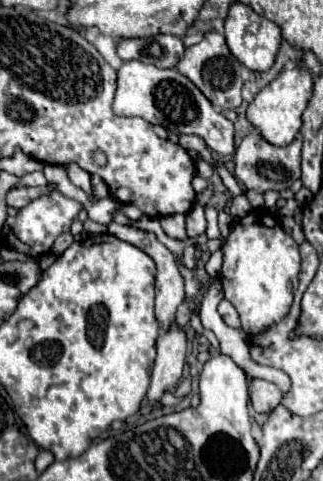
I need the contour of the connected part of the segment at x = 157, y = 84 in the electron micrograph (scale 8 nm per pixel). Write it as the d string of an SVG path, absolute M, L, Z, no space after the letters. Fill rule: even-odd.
M124 61L118 69L118 89L114 99L114 113L124 117L142 117L152 125L162 125L170 133L200 135L206 145L220 153L234 153L234 125L218 113L200 89L176 69L158 69L140 61Z

